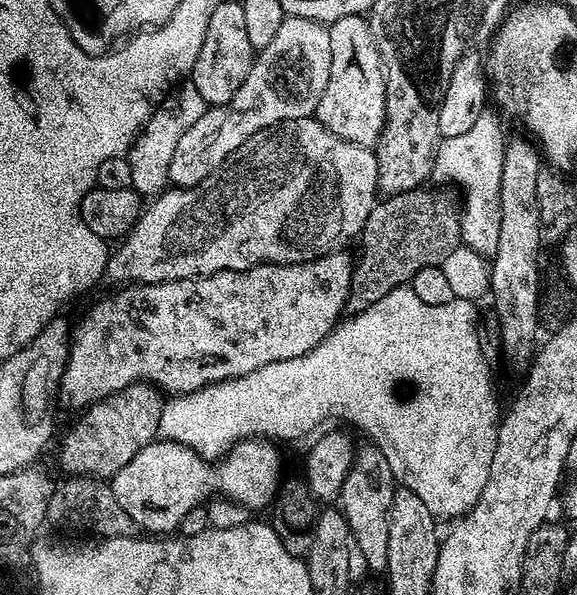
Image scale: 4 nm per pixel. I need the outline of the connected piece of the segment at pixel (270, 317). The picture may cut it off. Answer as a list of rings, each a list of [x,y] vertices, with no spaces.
[[[329,252],[322,255],[321,258],[315,258],[312,262],[299,262],[293,266],[265,264],[255,266],[249,270],[223,270],[217,274],[207,274],[205,278],[187,278],[177,282],[158,282],[155,284],[136,284],[131,289],[117,289],[120,290],[117,294],[112,294],[109,298],[102,299],[97,306],[90,307],[85,312],[84,319],[77,326],[75,323],[70,334],[68,363],[64,369],[62,393],[58,398],[59,405],[61,402],[62,405],[79,411],[81,408],[90,407],[96,402],[101,402],[103,398],[108,398],[111,394],[136,383],[151,384],[168,396],[192,394],[196,390],[214,385],[215,382],[231,382],[234,378],[246,376],[271,362],[301,358],[303,354],[313,350],[317,344],[323,342],[326,335],[336,329],[342,315],[345,313],[348,293],[351,291],[351,272],[354,258],[351,253],[349,255],[344,253],[348,252]]]

